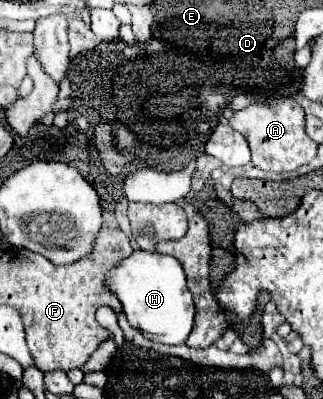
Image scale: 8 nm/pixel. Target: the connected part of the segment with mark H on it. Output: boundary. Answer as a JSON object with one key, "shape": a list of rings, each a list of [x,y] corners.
{"shape":[[[137,250],[133,252],[131,258],[123,260],[123,264],[119,264],[107,278],[107,286],[117,294],[117,298],[123,304],[123,312],[129,320],[129,324],[137,330],[141,330],[149,340],[153,342],[161,342],[161,344],[185,344],[191,330],[193,330],[193,320],[195,320],[195,304],[191,298],[191,292],[185,284],[185,274],[181,264],[165,254],[157,254],[157,252],[143,252]]]}

